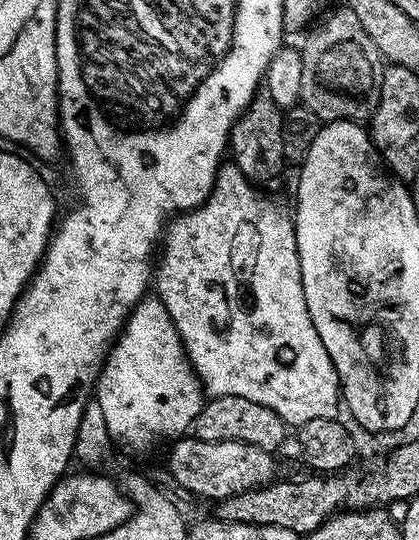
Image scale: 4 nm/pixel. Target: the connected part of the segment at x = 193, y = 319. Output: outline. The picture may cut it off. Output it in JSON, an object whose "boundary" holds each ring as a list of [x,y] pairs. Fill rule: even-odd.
{"boundary":[[[228,161],[216,170],[216,180],[212,186],[211,193],[206,197],[206,201],[200,207],[196,207],[193,211],[183,212],[171,220],[167,224],[166,230],[162,235],[162,251],[164,247],[164,256],[159,256],[158,266],[154,271],[154,291],[159,299],[166,305],[166,309],[170,313],[170,317],[174,321],[174,325],[178,329],[180,339],[184,342],[184,354],[188,356],[188,362],[192,364],[192,370],[196,372],[197,379],[200,380],[205,392],[209,396],[215,397],[217,395],[237,395],[238,397],[246,397],[246,401],[258,401],[258,405],[266,405],[274,413],[278,413],[278,417],[284,419],[285,424],[303,425],[314,421],[315,419],[334,419],[337,418],[338,412],[336,412],[336,403],[338,407],[338,400],[341,398],[342,392],[340,389],[340,378],[338,373],[334,369],[334,361],[330,357],[330,353],[326,353],[326,345],[322,345],[322,337],[318,337],[318,329],[314,329],[314,325],[310,321],[310,313],[306,309],[306,293],[302,289],[302,269],[300,268],[300,258],[298,257],[298,249],[296,248],[296,225],[291,214],[288,215],[275,203],[272,199],[267,199],[264,195],[259,195],[255,191],[257,188],[254,186],[253,180],[247,179],[242,172],[240,172],[235,163]]]}

